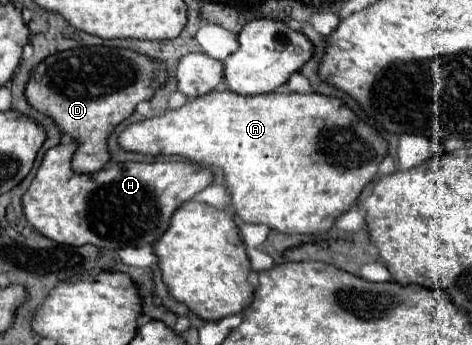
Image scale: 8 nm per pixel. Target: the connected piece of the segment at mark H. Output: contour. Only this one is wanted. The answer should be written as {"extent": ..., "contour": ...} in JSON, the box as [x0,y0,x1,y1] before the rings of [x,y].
{"extent":[22,143,212,249],"contour":[[[68,143],[68,145],[56,145],[52,149],[48,149],[44,153],[44,159],[36,171],[36,177],[34,181],[30,183],[28,191],[24,193],[22,197],[22,213],[26,217],[26,221],[30,223],[30,227],[46,237],[50,237],[52,241],[56,243],[62,243],[62,245],[86,245],[86,243],[92,243],[96,247],[102,247],[102,249],[122,249],[122,247],[138,247],[138,245],[150,245],[156,241],[156,237],[160,237],[164,233],[164,229],[168,227],[170,223],[170,217],[172,213],[184,203],[184,201],[190,201],[196,193],[200,193],[204,187],[208,187],[212,183],[212,173],[202,167],[202,165],[196,165],[196,163],[188,163],[188,161],[170,161],[170,163],[114,163],[106,169],[100,169],[92,175],[78,175],[78,173],[72,173],[70,171],[70,157],[74,153],[76,145],[74,143]]]}

